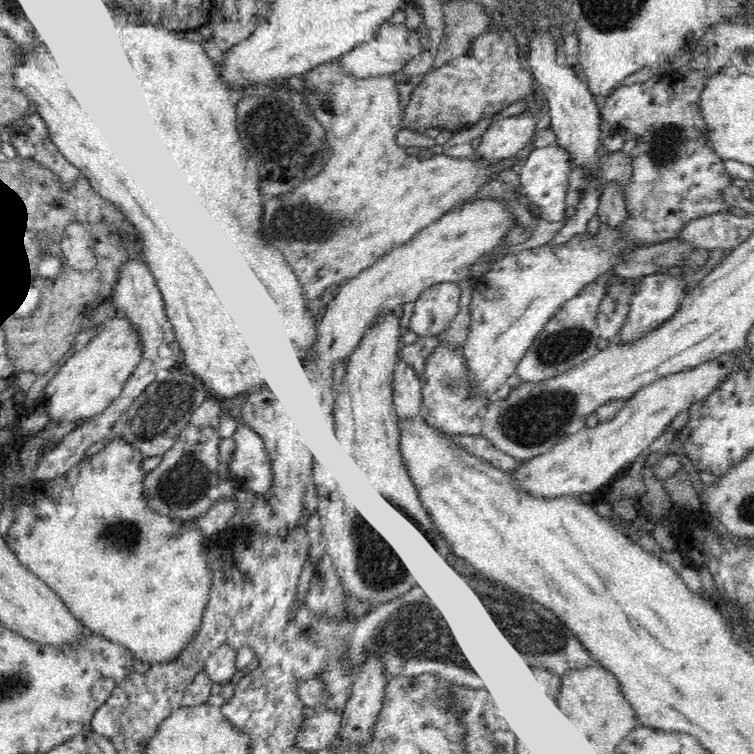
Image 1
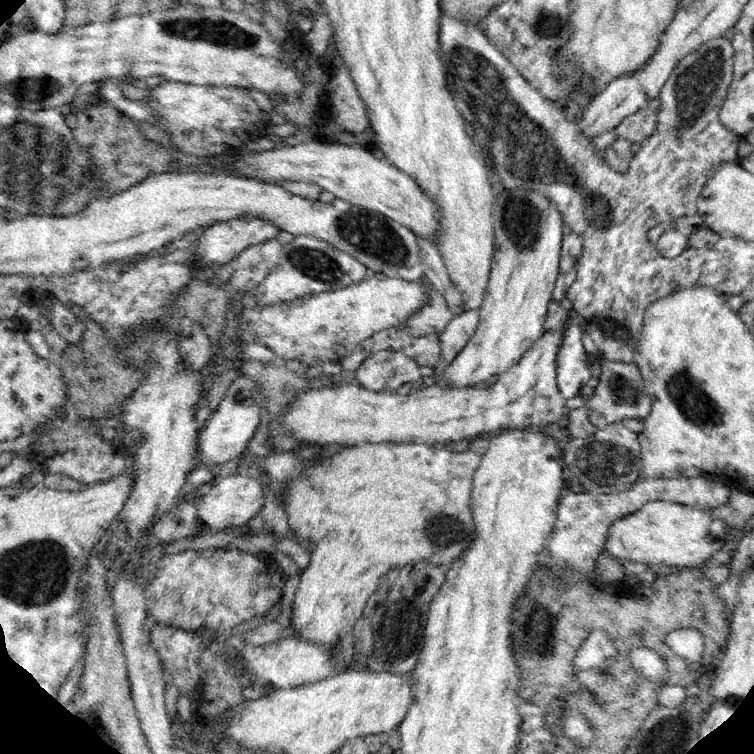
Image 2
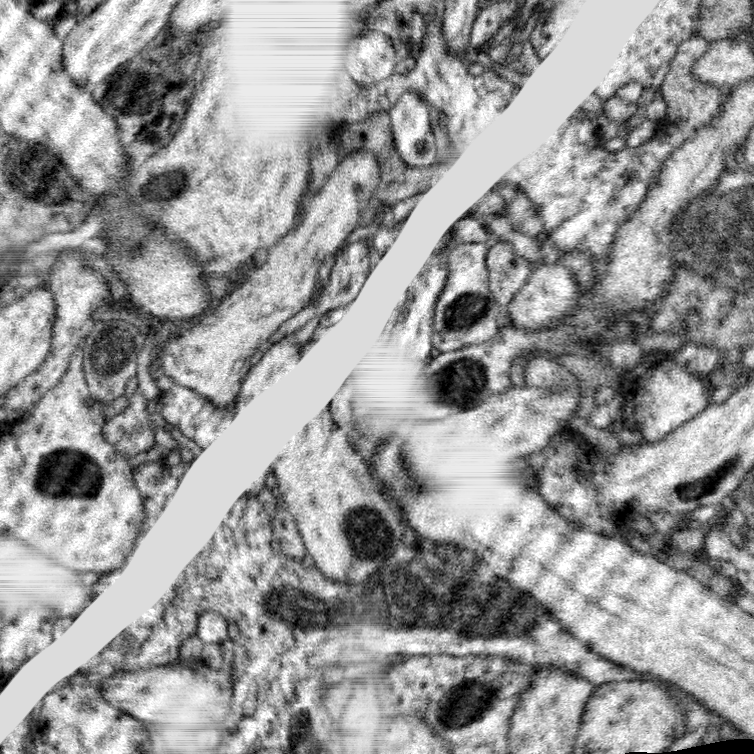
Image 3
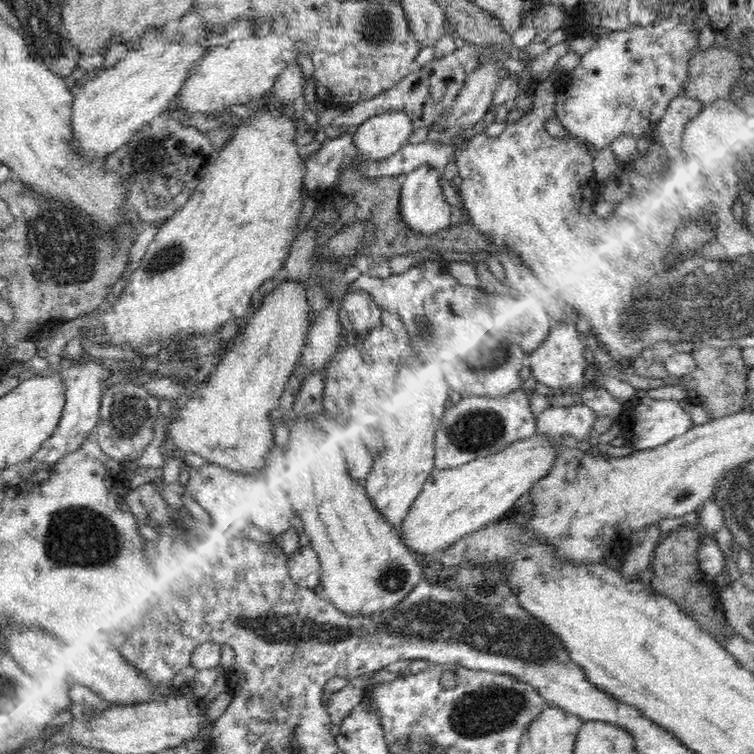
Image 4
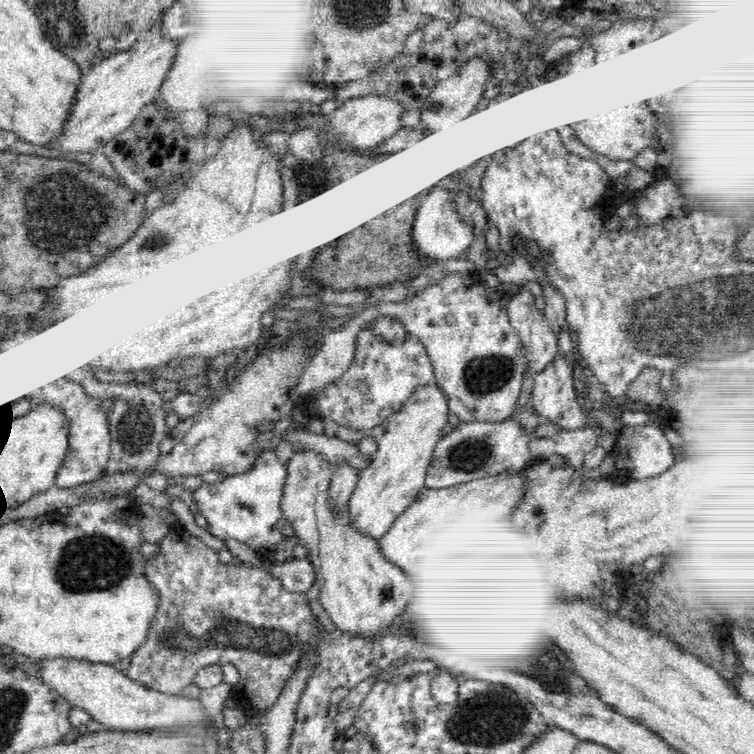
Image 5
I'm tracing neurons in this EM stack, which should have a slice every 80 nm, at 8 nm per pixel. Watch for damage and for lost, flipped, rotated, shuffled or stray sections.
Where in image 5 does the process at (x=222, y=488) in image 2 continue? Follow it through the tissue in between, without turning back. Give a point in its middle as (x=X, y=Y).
(x=365, y=123)

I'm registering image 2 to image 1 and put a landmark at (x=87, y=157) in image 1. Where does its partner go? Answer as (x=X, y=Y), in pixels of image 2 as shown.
(x=497, y=706)

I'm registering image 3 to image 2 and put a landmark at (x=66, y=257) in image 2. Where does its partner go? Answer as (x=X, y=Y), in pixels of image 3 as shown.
(x=671, y=175)

